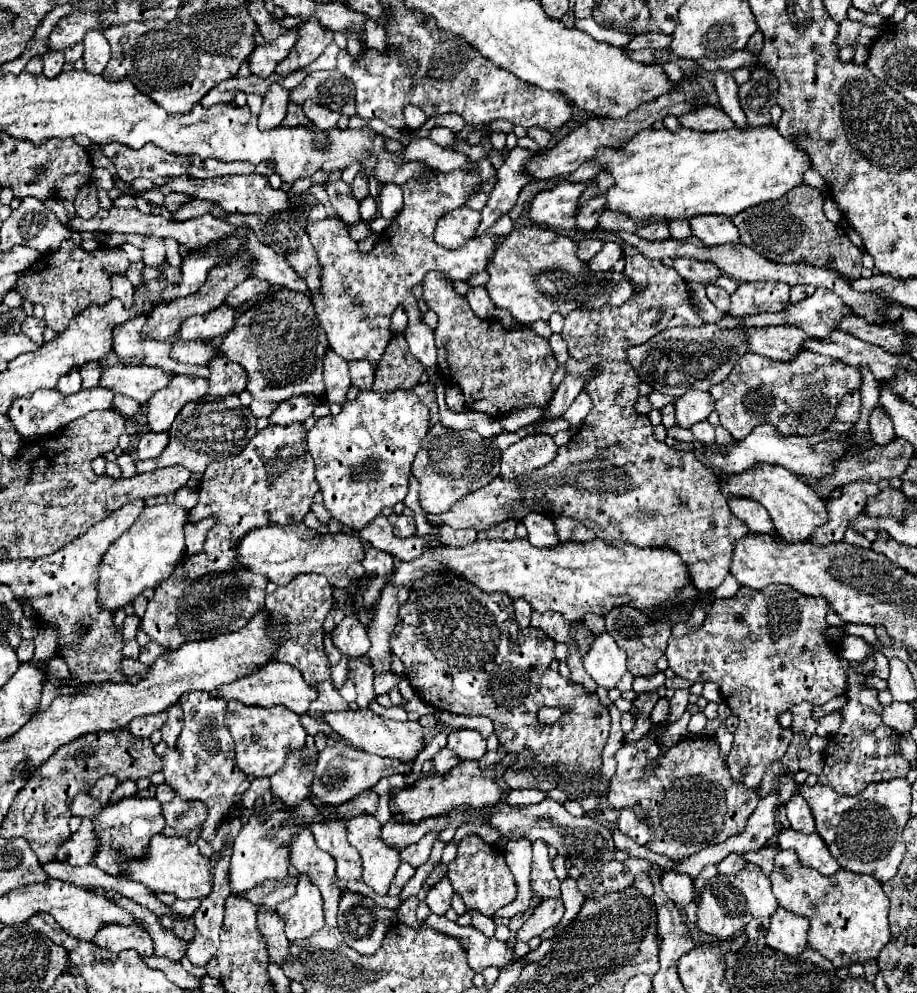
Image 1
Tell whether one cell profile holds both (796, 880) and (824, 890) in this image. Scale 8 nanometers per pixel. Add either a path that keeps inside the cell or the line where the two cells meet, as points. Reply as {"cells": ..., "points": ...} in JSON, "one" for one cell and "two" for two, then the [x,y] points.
{"cells":"one","points":[[810,888]]}

